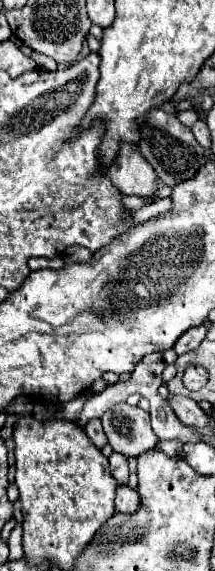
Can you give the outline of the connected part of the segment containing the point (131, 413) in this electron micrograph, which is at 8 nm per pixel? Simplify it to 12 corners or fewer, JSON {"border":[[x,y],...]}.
{"border":[[118,403],[100,417],[114,451],[126,457],[158,441],[150,415]]}

